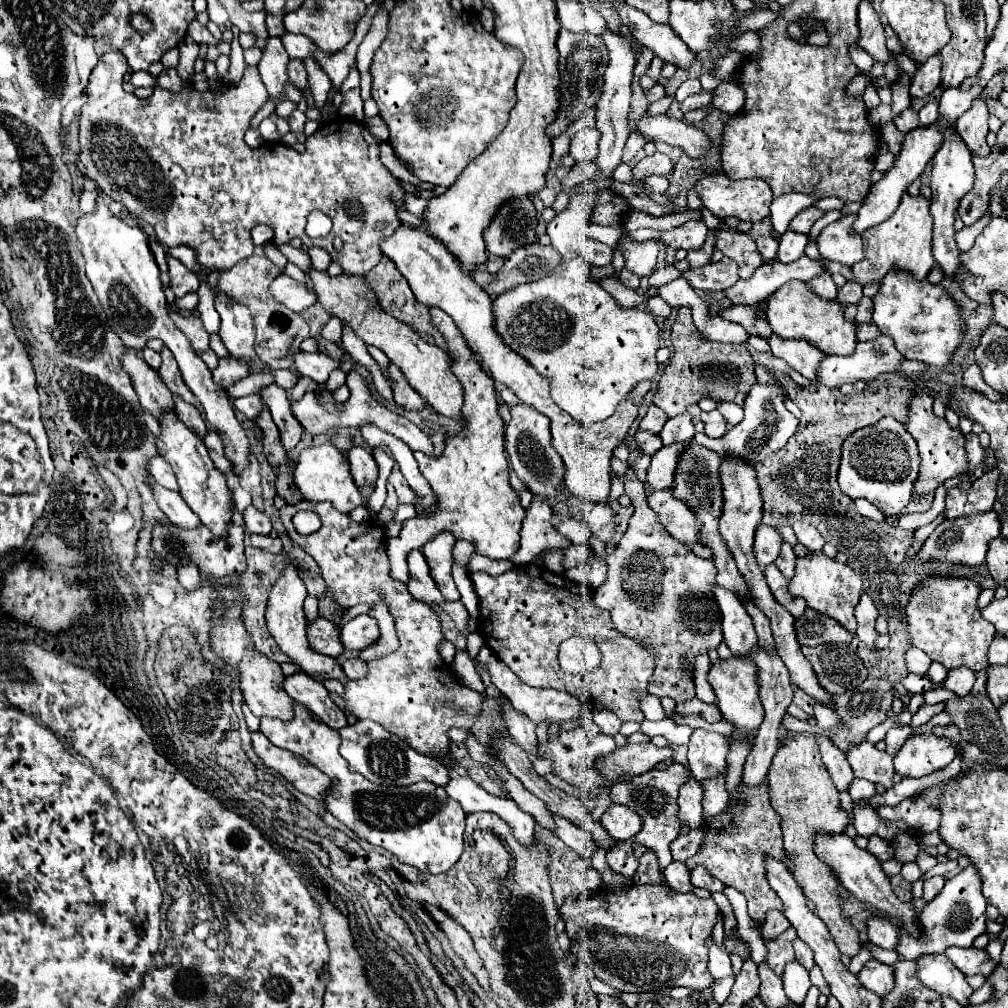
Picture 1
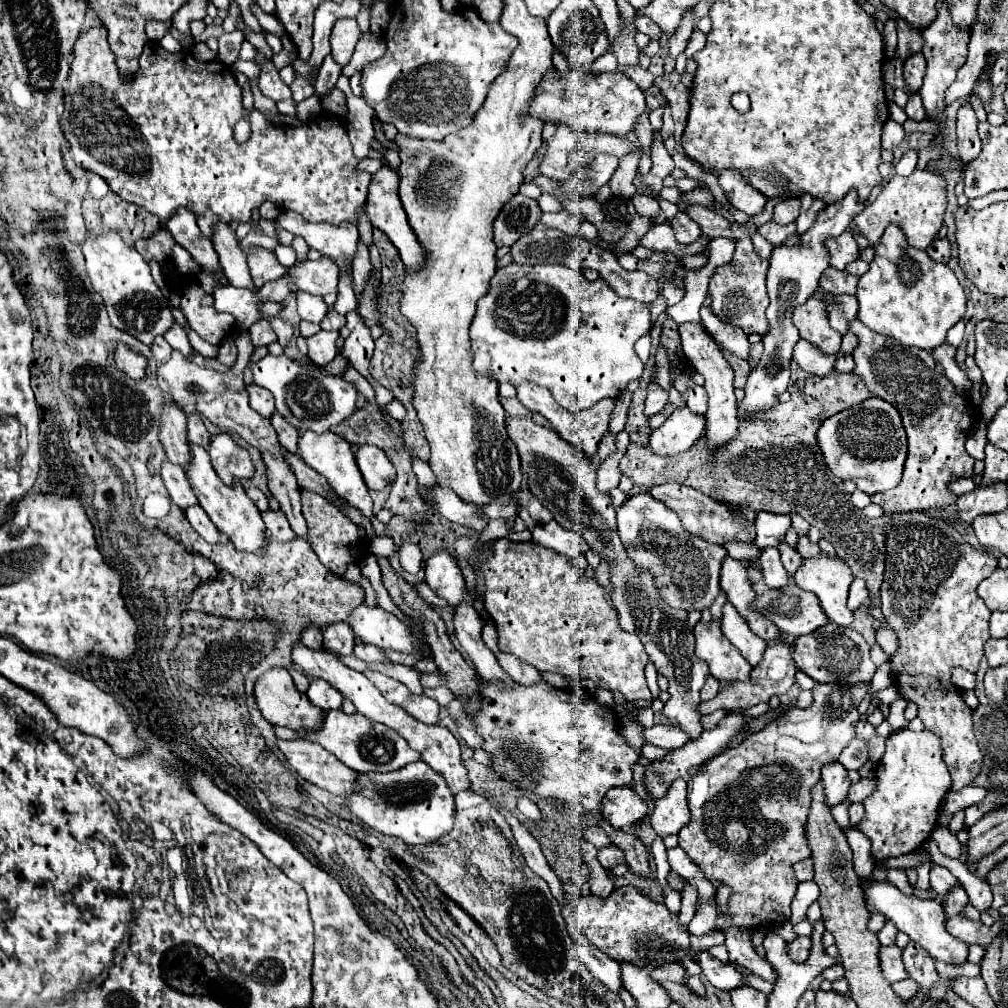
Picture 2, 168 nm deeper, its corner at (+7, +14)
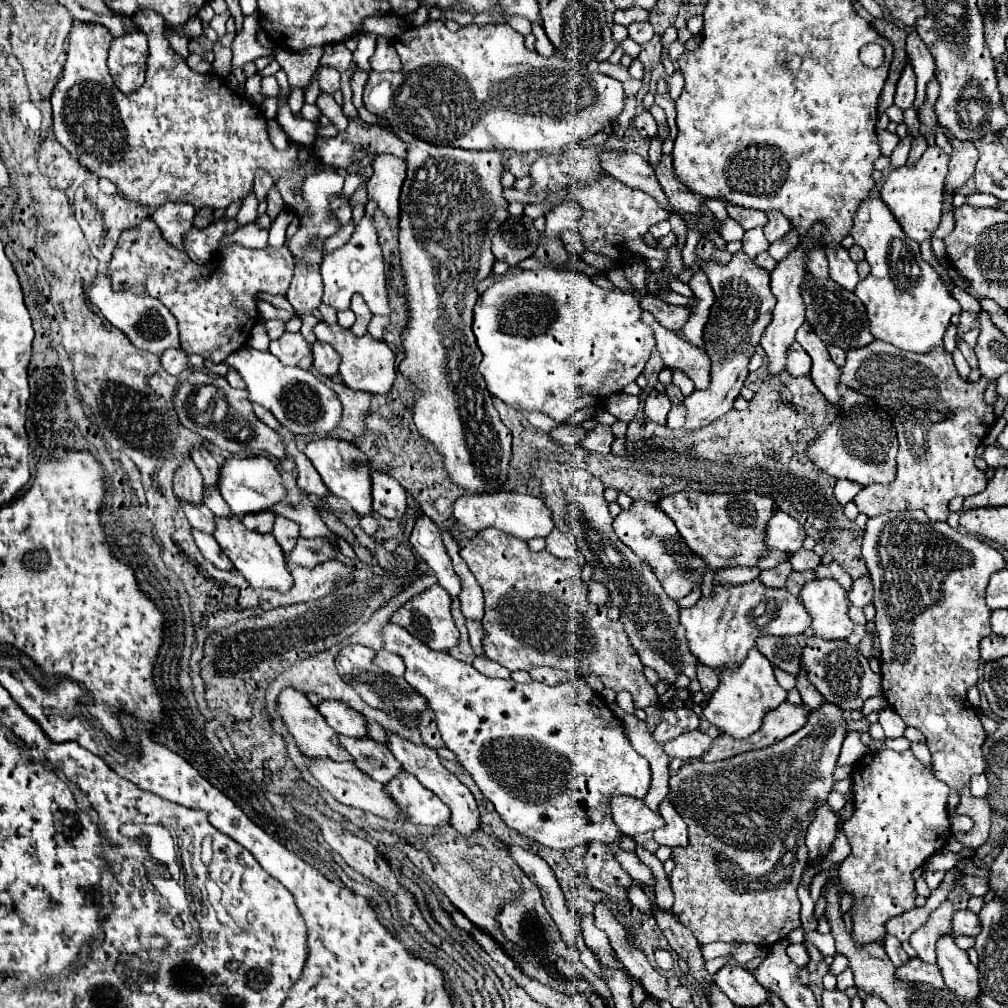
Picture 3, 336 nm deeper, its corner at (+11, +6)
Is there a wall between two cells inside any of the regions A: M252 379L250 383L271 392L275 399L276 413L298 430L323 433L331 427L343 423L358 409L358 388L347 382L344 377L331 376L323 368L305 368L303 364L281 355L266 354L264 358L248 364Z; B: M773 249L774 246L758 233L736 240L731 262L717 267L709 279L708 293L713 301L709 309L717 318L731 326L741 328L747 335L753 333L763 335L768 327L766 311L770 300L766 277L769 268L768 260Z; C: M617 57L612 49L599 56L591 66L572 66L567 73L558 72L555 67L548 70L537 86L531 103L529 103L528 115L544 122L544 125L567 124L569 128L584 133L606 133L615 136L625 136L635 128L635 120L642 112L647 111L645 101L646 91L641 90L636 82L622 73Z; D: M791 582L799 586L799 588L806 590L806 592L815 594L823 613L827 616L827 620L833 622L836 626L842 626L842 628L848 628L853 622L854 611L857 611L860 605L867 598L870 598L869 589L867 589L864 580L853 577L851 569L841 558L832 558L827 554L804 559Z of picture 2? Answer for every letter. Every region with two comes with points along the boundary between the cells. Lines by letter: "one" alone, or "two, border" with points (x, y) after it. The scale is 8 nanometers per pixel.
A: one
B: two, border (750, 237), (754, 251), (760, 257), (767, 260)
C: two, border (589, 68), (590, 71), (595, 73), (619, 69)
D: two, border (854, 577), (849, 584), (847, 593), (847, 606), (853, 611)

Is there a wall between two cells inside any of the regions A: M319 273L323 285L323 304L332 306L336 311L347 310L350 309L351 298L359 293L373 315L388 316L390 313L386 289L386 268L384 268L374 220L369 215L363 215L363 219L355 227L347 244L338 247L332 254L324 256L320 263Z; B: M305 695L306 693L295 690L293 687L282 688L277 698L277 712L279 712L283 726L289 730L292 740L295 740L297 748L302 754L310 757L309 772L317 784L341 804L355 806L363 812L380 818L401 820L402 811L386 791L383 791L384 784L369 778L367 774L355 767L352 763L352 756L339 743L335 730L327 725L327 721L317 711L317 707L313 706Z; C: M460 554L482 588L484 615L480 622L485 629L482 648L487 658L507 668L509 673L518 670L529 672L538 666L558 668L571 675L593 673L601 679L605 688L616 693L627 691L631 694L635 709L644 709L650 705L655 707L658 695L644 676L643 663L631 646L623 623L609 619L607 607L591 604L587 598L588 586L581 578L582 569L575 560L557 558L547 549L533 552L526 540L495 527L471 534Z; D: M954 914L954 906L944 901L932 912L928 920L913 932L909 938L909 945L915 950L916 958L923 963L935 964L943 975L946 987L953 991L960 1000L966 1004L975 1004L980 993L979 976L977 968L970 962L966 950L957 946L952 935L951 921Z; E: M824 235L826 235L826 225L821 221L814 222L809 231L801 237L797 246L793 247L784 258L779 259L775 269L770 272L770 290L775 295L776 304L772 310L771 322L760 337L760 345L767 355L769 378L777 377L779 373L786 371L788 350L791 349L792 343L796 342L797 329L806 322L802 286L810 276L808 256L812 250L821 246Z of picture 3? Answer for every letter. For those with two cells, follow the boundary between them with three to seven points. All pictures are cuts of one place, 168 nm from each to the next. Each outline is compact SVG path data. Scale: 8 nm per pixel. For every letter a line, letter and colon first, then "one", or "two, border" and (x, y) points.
A: one
B: two, border (310, 757), (328, 757), (335, 760), (351, 761)
C: one
D: two, border (951, 933), (944, 933), (934, 944), (936, 962)
E: one

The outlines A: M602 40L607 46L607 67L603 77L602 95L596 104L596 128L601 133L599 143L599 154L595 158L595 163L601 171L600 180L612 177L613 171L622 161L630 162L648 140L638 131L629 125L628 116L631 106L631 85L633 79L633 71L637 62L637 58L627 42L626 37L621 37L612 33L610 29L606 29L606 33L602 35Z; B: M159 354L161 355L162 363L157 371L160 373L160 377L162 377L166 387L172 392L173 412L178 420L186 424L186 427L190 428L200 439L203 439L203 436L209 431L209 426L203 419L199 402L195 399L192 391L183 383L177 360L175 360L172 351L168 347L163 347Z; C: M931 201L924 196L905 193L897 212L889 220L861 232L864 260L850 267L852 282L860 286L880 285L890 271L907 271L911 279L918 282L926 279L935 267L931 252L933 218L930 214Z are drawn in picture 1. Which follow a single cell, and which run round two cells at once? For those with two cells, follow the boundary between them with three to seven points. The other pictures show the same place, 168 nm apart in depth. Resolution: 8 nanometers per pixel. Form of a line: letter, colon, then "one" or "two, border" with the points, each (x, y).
A: two, border (633, 129), (629, 133), (622, 149), (623, 160)
B: two, border (173, 395), (179, 395), (199, 408)
C: one

